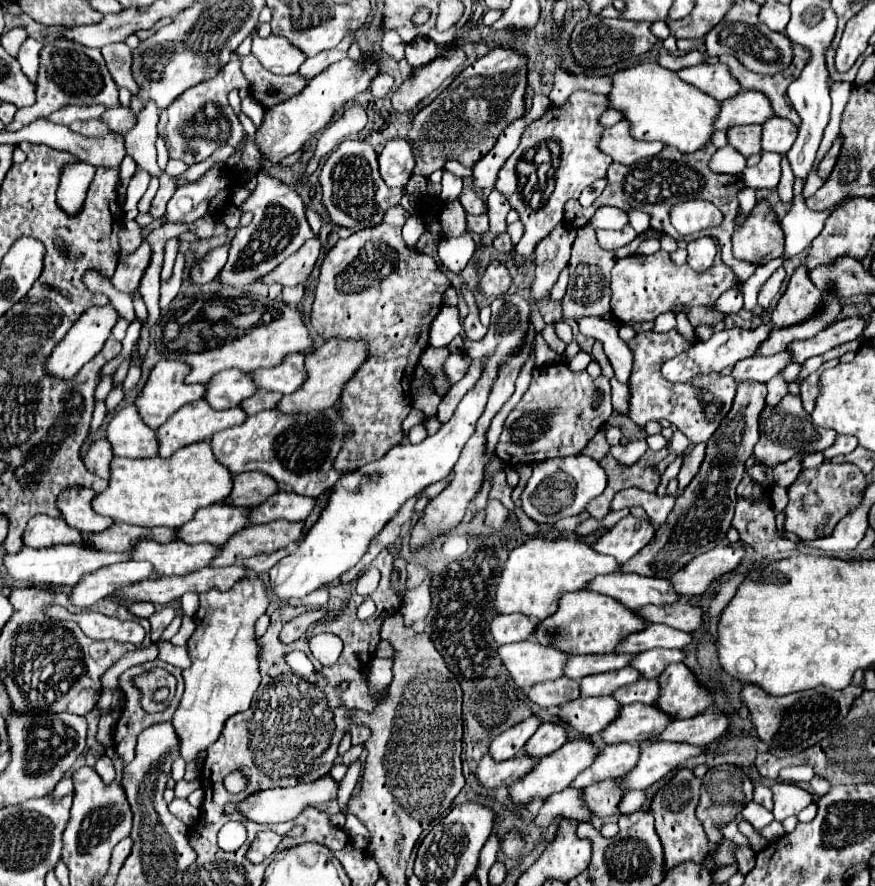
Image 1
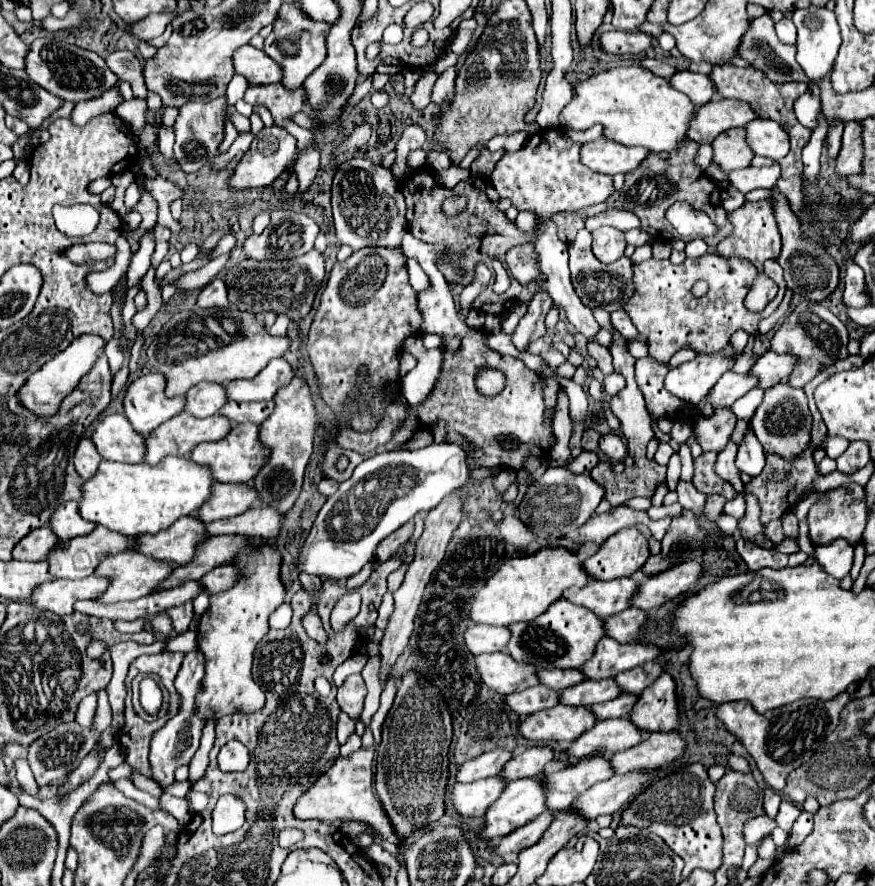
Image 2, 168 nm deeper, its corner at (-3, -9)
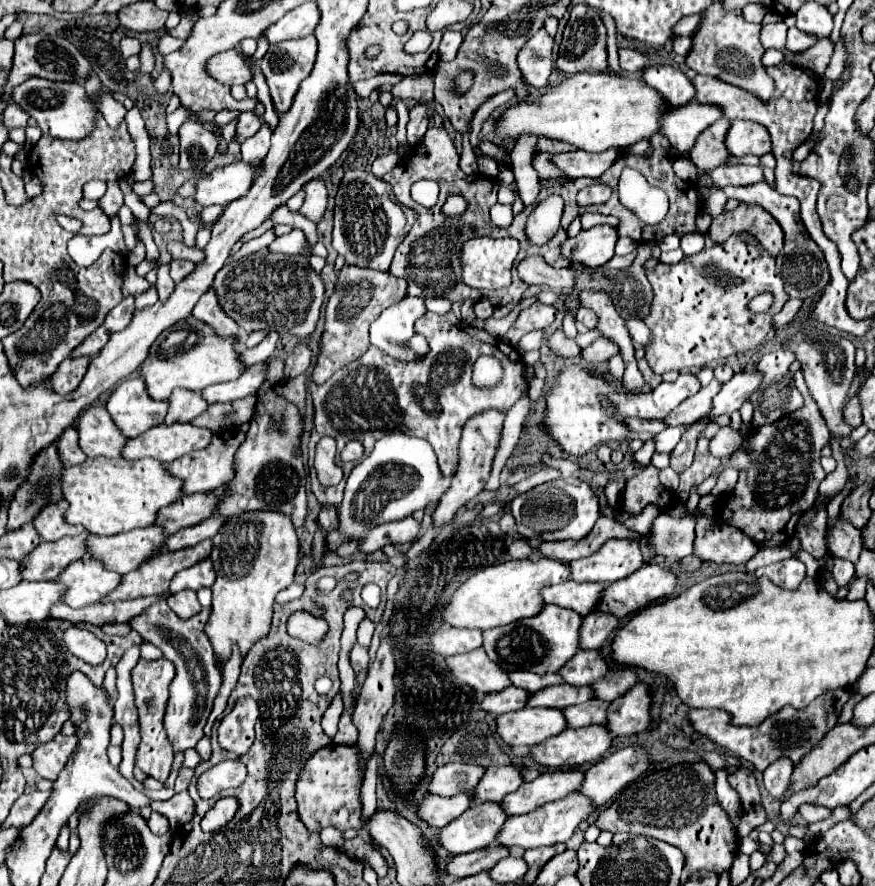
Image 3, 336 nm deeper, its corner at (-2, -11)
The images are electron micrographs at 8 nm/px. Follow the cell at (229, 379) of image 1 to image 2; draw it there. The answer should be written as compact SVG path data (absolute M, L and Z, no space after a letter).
M200 382L186 394L186 412L196 418L208 418L220 412L228 402L226 386L218 382Z

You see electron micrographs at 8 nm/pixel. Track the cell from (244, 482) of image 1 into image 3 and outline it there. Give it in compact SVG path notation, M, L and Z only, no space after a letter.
M191 494L181 496L173 504L161 508L157 512L155 524L163 528L167 534L175 534L181 528L189 528L199 524L203 518L209 518L215 510L219 496L215 494Z

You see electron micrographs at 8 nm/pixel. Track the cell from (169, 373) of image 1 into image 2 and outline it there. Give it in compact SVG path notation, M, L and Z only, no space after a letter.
M150 372L136 378L124 396L124 414L134 430L142 436L154 432L162 422L180 414L186 406L184 396L166 398L166 378L160 372Z

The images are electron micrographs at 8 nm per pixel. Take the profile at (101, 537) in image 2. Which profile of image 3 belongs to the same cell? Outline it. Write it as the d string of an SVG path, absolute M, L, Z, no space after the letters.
M83 532L79 536L67 536L55 542L41 542L21 562L21 578L29 582L53 580L67 564L71 564L71 560L87 558L87 546L83 544L85 536L89 536L89 532Z

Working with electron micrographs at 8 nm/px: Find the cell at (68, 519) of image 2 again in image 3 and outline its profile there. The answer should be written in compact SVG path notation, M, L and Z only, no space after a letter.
M57 500L53 504L43 506L39 514L33 518L33 526L37 534L41 536L41 540L53 542L63 536L79 536L85 530L83 526L67 524L63 520L63 508L67 508L67 504L63 504L63 500Z

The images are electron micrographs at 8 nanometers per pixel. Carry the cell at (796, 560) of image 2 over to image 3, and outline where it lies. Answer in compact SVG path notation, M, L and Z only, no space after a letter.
M789 558L789 560L775 562L771 566L759 568L755 572L755 576L757 578L767 576L773 584L777 584L779 588L785 588L785 590L797 590L797 586L805 578L805 564L799 562L797 558Z

